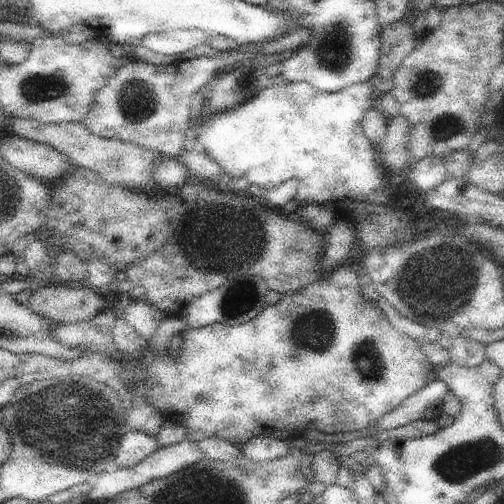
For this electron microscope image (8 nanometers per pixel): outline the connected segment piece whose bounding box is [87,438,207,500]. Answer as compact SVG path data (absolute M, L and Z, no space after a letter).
M189 438L170 446L159 446L150 456L147 456L142 462L136 464L136 466L132 466L132 468L113 468L102 472L91 482L91 491L87 496L94 500L114 498L114 496L120 496L124 492L142 488L148 482L170 476L179 470L184 470L187 466L200 464L200 462L204 462L206 459L206 454L200 448L196 448L196 442L191 441Z

